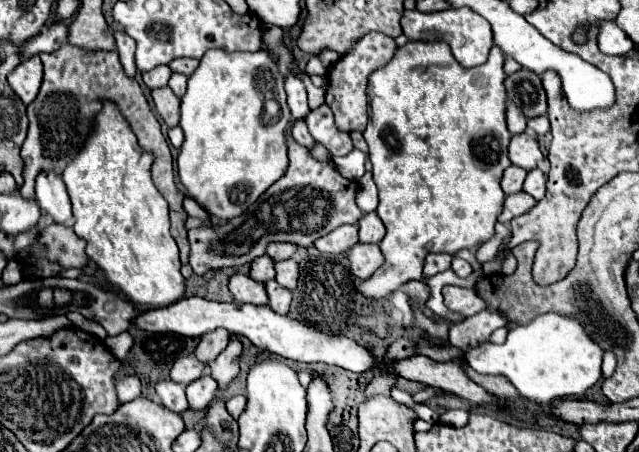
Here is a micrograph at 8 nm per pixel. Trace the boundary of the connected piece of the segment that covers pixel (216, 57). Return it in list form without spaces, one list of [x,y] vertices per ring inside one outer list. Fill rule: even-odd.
[[[210,48],[202,56],[196,72],[188,78],[188,90],[182,96],[180,110],[182,110],[180,128],[184,130],[186,140],[178,154],[178,174],[188,194],[212,216],[218,216],[220,220],[230,220],[246,212],[278,178],[282,178],[282,174],[286,174],[288,154],[284,134],[292,116],[286,104],[284,76],[278,72],[278,64],[268,50],[258,52],[236,50],[234,54],[228,54],[226,50]],[[266,86],[274,86],[276,102],[280,104],[280,118],[274,124],[262,122]]]

